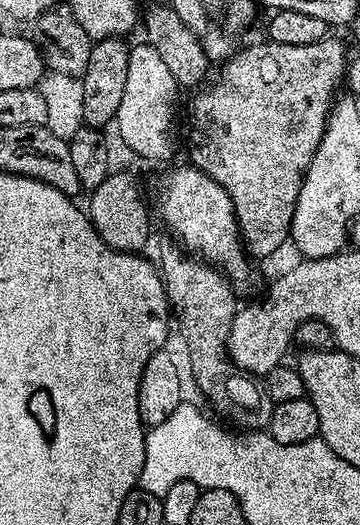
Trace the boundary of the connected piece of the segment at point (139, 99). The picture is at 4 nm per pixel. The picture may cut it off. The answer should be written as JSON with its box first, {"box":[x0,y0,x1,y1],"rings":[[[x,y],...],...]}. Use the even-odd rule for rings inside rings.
{"box":[114,42,180,160],"rings":[[[147,42],[134,44],[129,49],[126,87],[114,123],[130,151],[148,160],[164,160],[173,154],[176,142],[171,133],[174,130],[178,93],[180,88],[158,50]]]}

